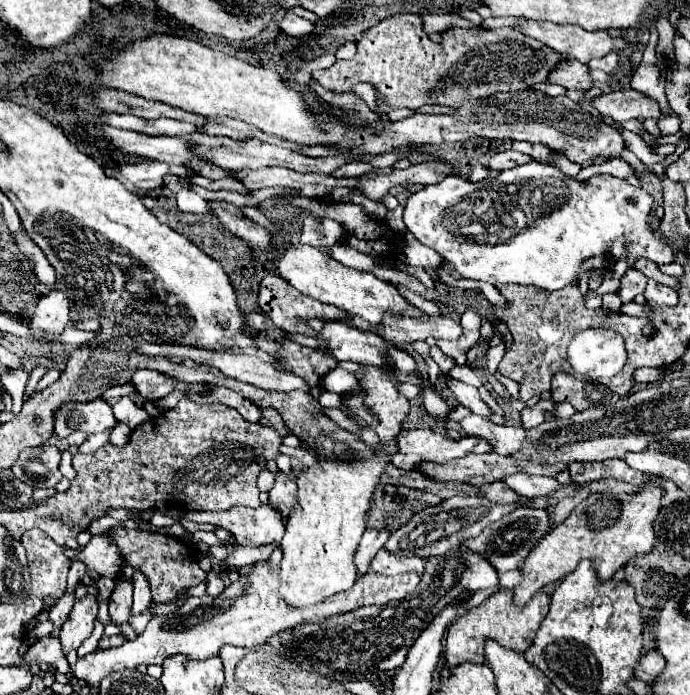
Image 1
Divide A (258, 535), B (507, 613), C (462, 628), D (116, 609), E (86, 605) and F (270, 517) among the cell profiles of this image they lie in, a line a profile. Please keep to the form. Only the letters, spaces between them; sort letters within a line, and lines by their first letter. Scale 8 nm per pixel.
A F
B C
D
E

